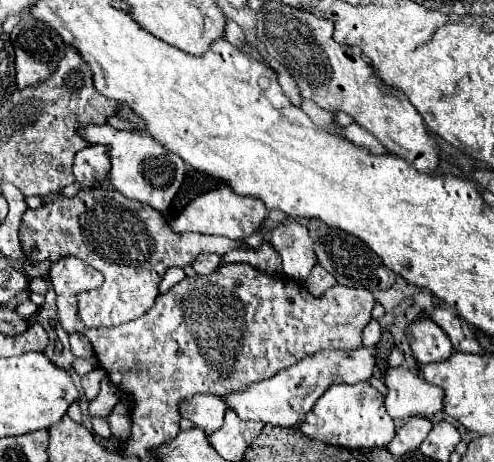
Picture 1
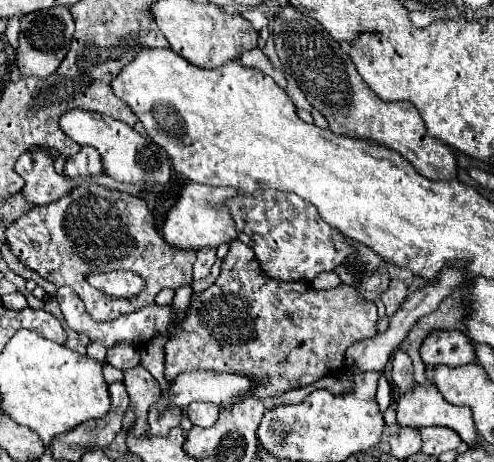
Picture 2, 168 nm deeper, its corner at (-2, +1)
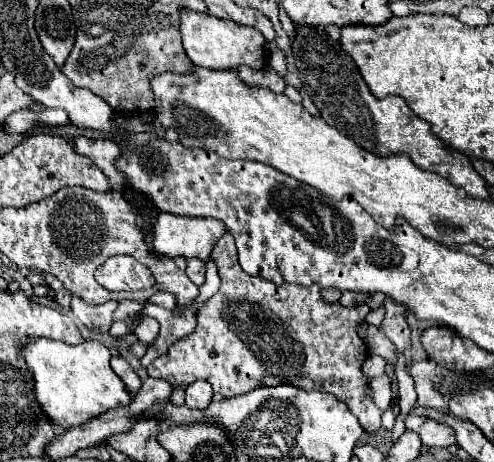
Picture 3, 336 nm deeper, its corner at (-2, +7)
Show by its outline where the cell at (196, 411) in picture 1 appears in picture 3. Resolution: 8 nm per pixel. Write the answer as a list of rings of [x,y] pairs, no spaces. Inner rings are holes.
[[[196,380],[186,388],[186,404],[190,408],[206,408],[212,402],[212,386],[204,380]]]

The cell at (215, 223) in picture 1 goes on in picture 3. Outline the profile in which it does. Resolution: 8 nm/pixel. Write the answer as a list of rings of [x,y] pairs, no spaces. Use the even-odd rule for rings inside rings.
[[[160,214],[154,226],[154,252],[160,256],[200,258],[208,262],[214,242],[224,234],[220,220],[192,220],[184,216]]]

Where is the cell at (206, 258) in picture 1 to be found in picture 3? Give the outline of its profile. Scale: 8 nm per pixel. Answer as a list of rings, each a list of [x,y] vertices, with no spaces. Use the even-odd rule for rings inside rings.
[[[188,260],[186,274],[196,286],[202,286],[204,284],[204,274],[206,274],[206,264],[200,264],[200,260]]]

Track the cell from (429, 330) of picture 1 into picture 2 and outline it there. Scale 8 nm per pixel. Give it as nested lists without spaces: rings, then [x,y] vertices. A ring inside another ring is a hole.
[[[434,330],[420,348],[420,356],[426,366],[464,366],[476,362],[474,346],[460,330]]]

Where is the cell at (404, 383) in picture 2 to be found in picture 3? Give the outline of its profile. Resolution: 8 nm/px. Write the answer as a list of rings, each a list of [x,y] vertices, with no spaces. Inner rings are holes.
[[[400,354],[398,364],[396,364],[396,376],[398,376],[398,406],[400,412],[408,414],[416,406],[416,390],[414,390],[414,380],[406,372],[406,358]]]

